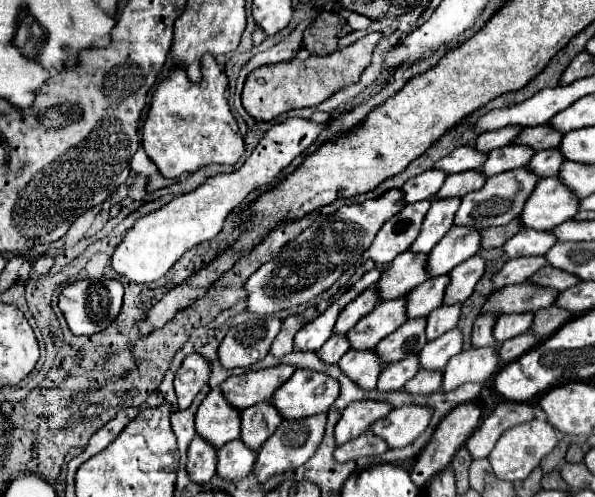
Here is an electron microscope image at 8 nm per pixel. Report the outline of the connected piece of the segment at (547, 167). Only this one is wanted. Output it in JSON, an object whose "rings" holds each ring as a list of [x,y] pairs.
{"rings":[[[550,149],[550,151],[534,153],[534,157],[524,167],[538,177],[552,177],[558,175],[558,167],[562,165],[562,161],[564,161],[562,155],[558,155],[556,149]]]}

